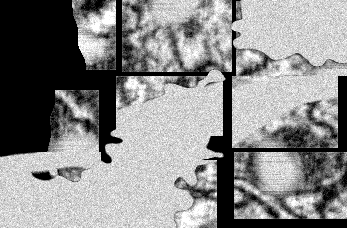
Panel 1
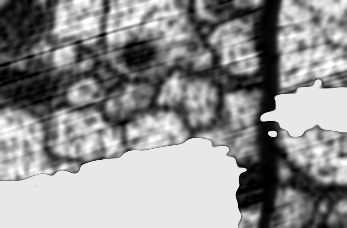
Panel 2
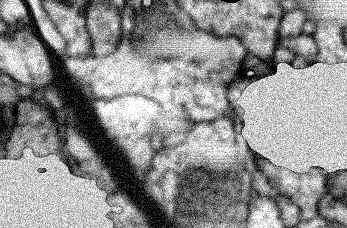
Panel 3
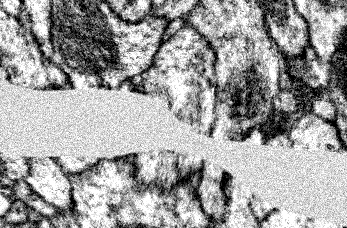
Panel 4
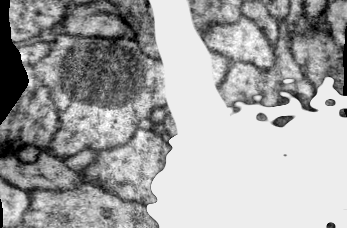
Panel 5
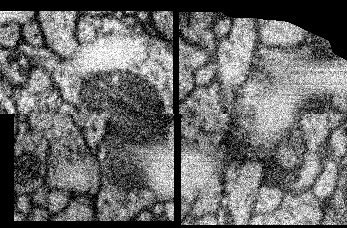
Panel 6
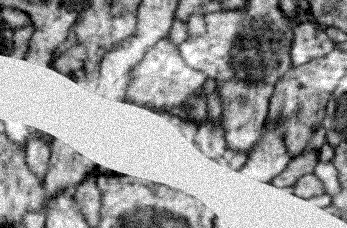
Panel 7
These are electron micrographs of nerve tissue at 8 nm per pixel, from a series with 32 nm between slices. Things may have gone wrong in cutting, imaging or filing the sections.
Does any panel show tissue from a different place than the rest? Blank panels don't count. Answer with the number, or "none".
2

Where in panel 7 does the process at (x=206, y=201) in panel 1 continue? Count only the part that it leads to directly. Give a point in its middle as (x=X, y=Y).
(x=266, y=164)

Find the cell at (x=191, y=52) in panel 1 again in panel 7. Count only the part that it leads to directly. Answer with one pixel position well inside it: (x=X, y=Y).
(x=162, y=80)

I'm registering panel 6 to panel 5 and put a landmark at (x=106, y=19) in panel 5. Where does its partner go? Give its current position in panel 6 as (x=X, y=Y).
(x=89, y=119)

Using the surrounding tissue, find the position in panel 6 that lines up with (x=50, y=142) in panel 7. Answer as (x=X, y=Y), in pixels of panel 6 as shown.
(x=266, y=176)

